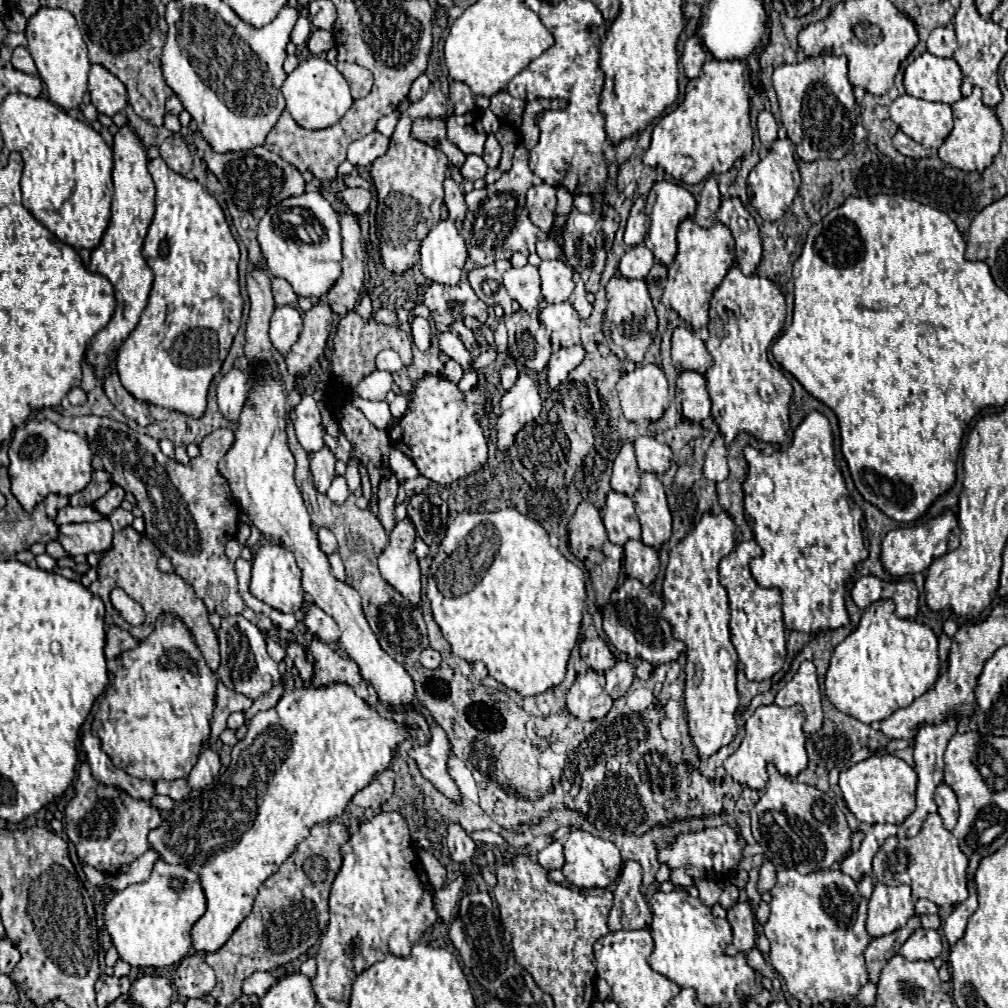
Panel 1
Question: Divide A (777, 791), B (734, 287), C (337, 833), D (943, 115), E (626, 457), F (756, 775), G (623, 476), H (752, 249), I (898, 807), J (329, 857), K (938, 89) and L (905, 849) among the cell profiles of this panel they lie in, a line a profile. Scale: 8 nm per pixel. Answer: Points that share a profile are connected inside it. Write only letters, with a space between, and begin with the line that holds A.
A
B
C J
D
E G
F
H
I
K
L

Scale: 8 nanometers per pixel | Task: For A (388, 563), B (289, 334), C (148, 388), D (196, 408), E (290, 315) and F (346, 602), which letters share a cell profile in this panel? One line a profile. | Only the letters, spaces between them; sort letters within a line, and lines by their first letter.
A
B E
C D
F

